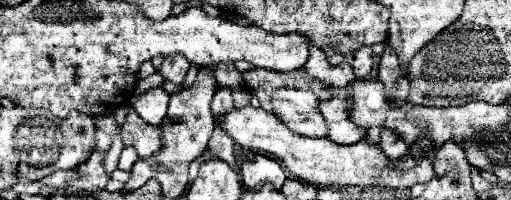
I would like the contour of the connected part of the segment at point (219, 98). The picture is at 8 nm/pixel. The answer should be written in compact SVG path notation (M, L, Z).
M220 86L220 88L216 90L214 100L212 100L212 114L214 114L214 116L220 116L220 114L224 114L224 112L228 112L228 110L232 110L232 108L234 108L232 88Z

